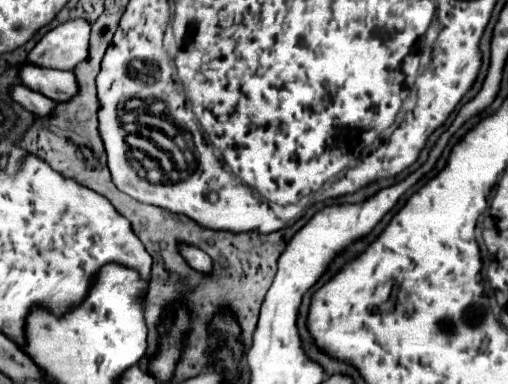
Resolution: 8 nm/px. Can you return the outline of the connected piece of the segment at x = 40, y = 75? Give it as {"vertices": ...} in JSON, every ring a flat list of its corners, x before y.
{"vertices":[[24,64,18,72,24,86,52,98,52,100,70,100,76,94,76,78,72,72,38,68,34,64]]}

